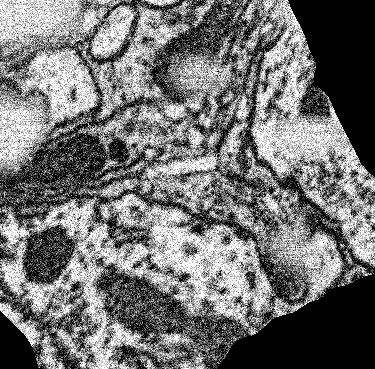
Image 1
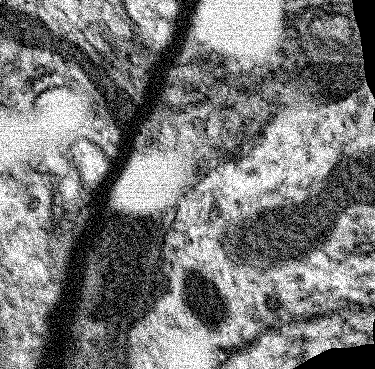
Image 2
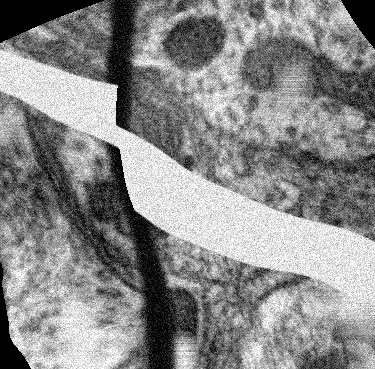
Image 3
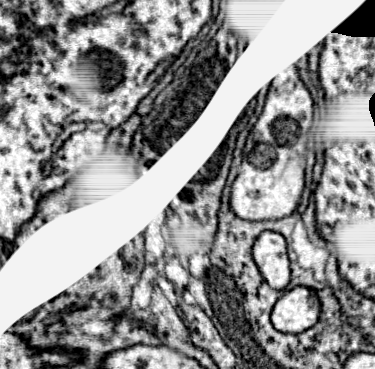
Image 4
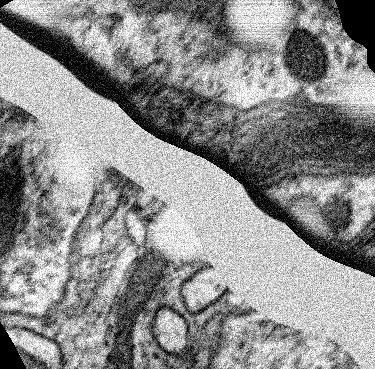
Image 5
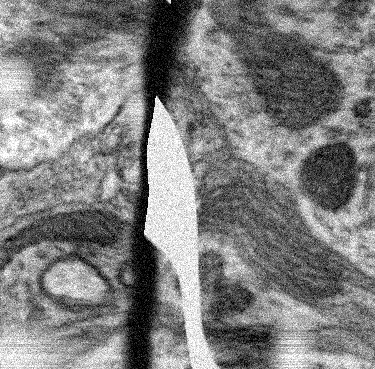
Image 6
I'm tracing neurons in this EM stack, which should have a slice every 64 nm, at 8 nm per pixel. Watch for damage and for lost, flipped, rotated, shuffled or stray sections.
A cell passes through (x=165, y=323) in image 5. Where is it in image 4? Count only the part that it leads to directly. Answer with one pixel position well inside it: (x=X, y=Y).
(x=296, y=311)

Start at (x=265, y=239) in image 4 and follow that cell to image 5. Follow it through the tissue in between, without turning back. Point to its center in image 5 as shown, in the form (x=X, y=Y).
(x=209, y=284)

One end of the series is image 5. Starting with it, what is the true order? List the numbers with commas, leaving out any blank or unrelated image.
5, 6, 3, 2, 1, 4

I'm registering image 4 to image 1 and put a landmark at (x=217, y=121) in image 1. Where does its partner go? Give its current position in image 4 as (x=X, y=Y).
(x=184, y=310)

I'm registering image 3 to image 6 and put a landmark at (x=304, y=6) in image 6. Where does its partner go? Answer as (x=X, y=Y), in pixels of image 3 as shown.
(x=363, y=54)

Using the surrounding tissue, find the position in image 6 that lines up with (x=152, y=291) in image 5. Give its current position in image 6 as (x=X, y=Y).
(x=79, y=239)

